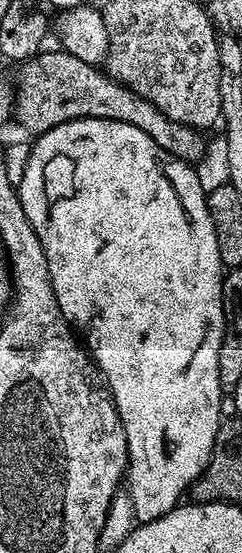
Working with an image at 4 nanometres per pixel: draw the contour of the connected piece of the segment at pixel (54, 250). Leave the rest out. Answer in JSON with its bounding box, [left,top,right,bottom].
[17,119,225,523]

